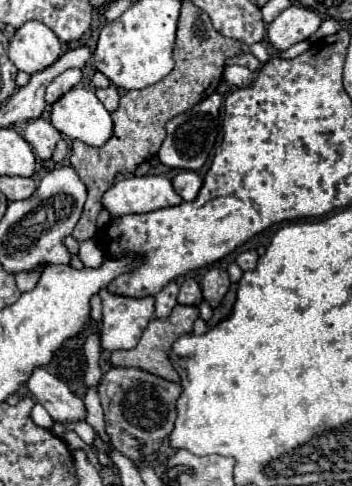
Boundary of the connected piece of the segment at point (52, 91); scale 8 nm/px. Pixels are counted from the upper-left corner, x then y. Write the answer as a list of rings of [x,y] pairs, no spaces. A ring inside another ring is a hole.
[[[71,68],[71,70],[65,70],[63,74],[59,74],[47,86],[47,94],[45,94],[47,104],[53,104],[55,100],[59,100],[67,90],[71,90],[73,86],[77,86],[79,82],[81,82],[81,70],[79,68]]]

